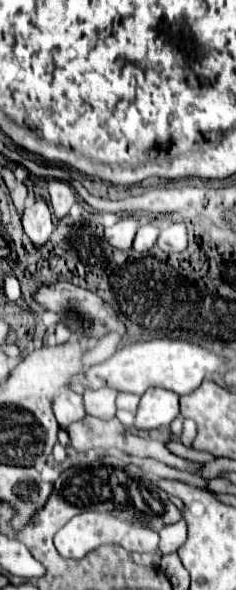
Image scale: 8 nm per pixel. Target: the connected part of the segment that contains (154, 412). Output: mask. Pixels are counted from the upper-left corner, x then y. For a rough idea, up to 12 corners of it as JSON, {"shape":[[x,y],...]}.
{"shape":[[161,387],[141,395],[135,427],[169,425],[179,395]]}

